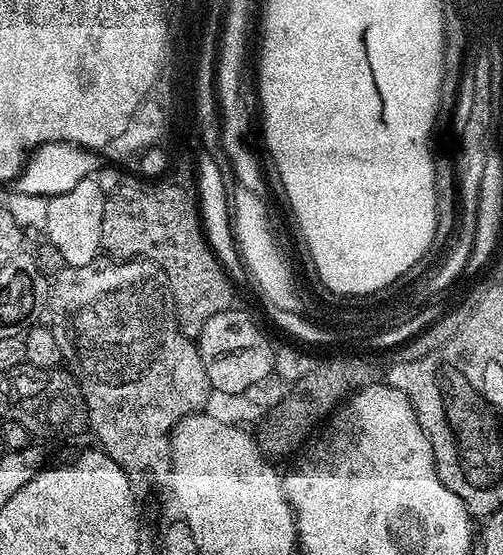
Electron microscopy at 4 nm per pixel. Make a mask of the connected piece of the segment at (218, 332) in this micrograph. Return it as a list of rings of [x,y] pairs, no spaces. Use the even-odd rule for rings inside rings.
[[[230,308],[219,312],[219,316],[211,316],[207,324],[203,324],[203,332],[199,339],[199,349],[203,368],[207,368],[209,385],[221,394],[244,395],[252,383],[258,383],[263,376],[274,373],[273,356],[274,344],[253,323],[249,314],[244,314],[238,308]]]

